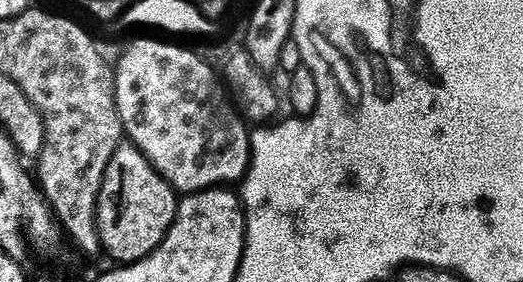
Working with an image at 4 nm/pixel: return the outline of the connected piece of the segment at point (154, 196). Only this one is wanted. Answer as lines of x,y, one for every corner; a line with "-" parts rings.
123,144
116,148
112,160
106,169
102,181
102,191
98,197
98,232
102,241
103,251
115,258
115,263
129,264
147,258
158,249
158,245
166,238
166,233
172,228
174,217
178,215
179,195
156,172
156,168
139,152
133,144

